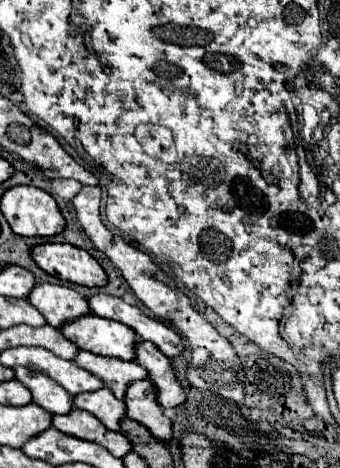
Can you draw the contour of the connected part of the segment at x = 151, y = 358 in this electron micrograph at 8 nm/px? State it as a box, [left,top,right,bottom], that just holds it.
[136,341,186,409]

